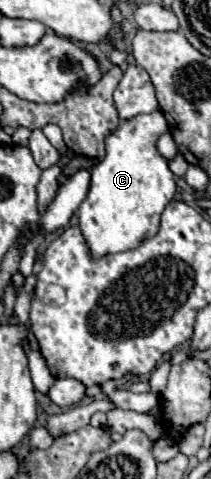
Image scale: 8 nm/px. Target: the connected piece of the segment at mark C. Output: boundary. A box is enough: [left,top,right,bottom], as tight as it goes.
[78,110,176,258]

